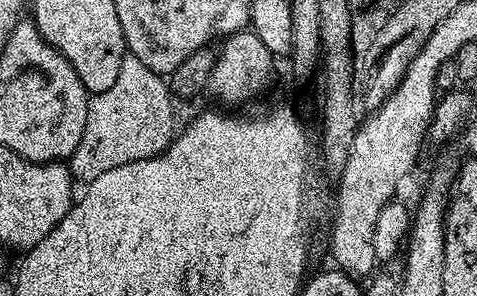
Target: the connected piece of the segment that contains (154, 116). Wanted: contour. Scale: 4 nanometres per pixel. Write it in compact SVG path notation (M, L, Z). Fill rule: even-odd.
M124 53L117 80L87 102L85 131L68 160L72 177L83 184L129 161L147 160L162 153L175 137L173 94L164 77L142 65L136 55Z

